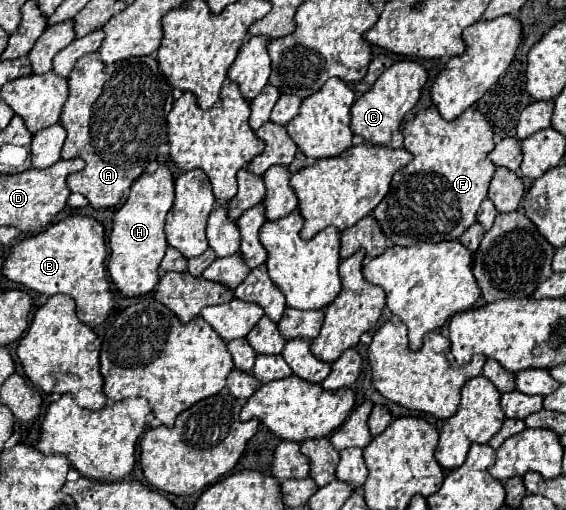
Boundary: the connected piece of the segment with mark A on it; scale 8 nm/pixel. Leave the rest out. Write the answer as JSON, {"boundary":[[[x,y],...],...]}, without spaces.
{"boundary":[[[90,53],[76,61],[68,77],[68,99],[62,107],[60,123],[66,129],[62,159],[84,159],[86,167],[68,177],[68,189],[84,195],[94,209],[114,209],[124,199],[132,183],[146,171],[148,163],[156,159],[158,147],[168,141],[166,117],[172,109],[172,89],[158,71],[154,57],[134,57],[120,63],[104,65],[98,53]]]}

